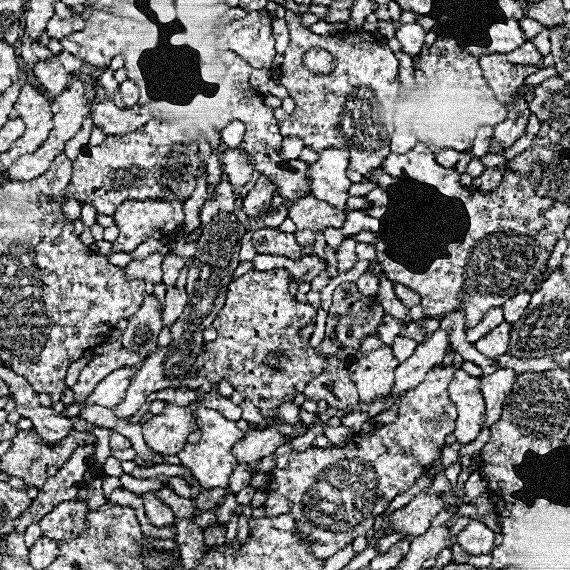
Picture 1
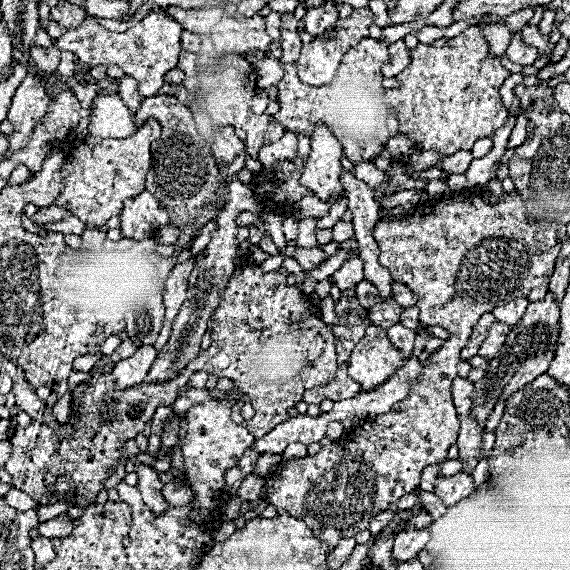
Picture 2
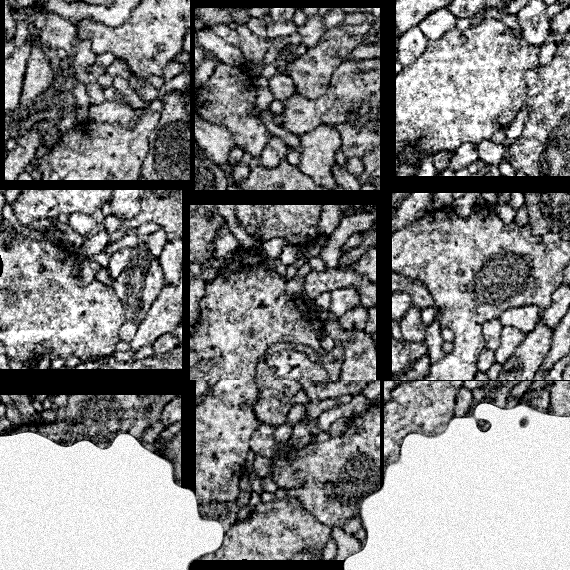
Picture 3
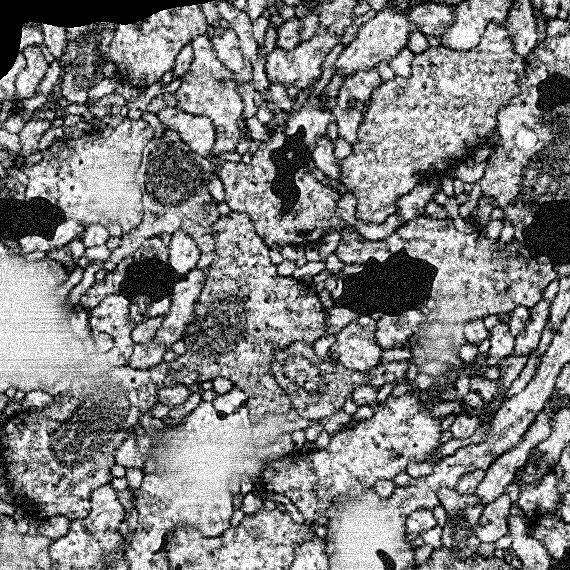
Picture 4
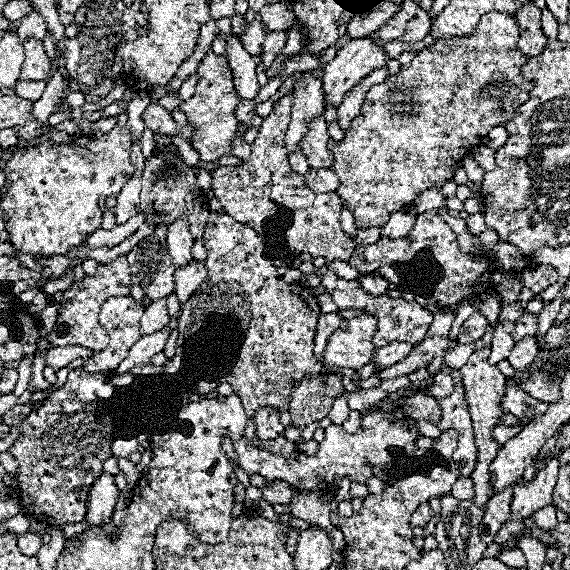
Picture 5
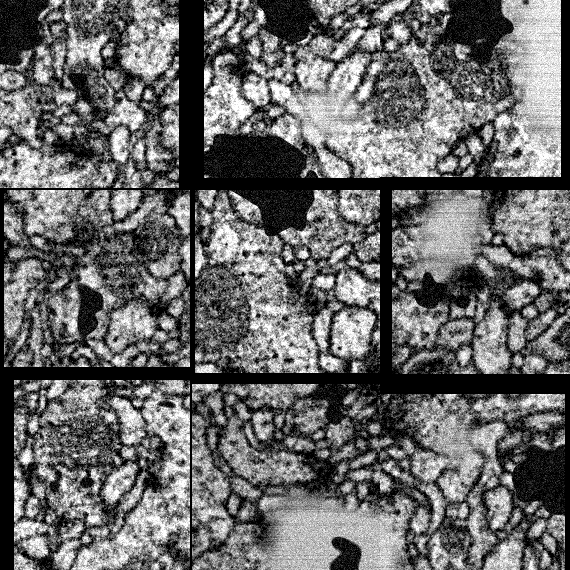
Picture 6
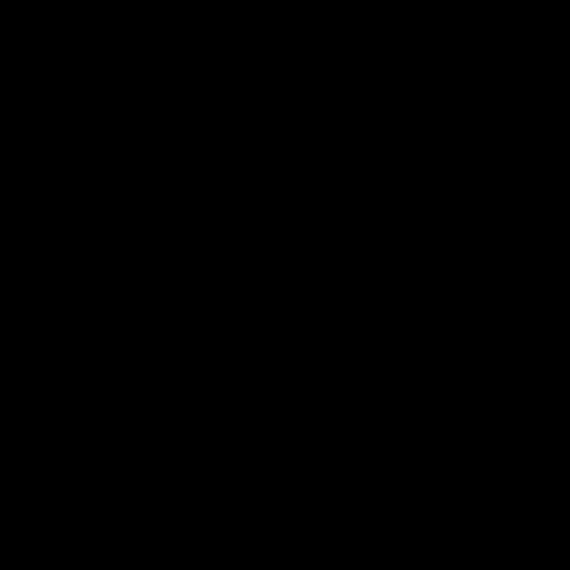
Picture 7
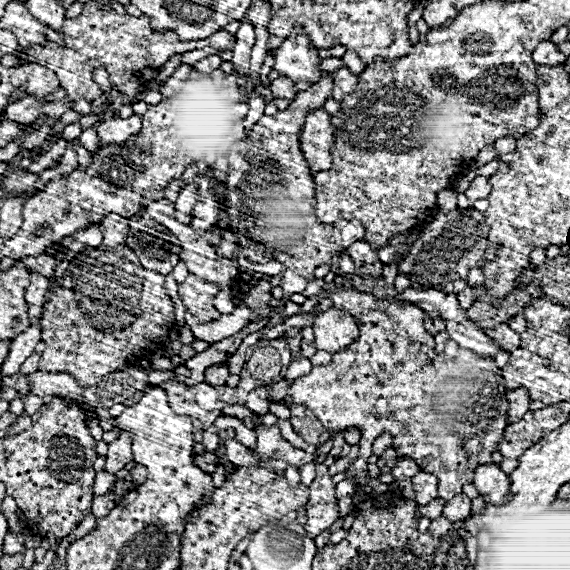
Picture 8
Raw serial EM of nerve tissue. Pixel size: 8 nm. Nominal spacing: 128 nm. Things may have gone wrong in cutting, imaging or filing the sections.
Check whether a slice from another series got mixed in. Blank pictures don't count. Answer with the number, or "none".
none

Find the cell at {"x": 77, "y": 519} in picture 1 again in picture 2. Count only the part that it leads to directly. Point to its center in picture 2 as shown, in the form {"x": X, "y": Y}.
{"x": 62, "y": 526}

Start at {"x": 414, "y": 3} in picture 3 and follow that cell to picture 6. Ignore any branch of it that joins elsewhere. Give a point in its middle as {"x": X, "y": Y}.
{"x": 347, "y": 77}

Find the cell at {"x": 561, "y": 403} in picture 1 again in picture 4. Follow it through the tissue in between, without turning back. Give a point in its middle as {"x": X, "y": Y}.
{"x": 561, "y": 539}

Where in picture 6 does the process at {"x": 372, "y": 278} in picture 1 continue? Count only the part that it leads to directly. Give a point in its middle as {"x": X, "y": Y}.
{"x": 323, "y": 320}

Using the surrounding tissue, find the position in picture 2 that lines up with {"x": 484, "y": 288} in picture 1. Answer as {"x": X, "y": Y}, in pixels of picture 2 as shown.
{"x": 484, "y": 288}

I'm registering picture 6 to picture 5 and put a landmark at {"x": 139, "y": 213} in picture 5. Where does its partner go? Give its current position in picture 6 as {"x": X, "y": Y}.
{"x": 143, "y": 200}

